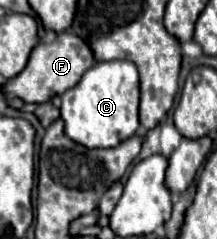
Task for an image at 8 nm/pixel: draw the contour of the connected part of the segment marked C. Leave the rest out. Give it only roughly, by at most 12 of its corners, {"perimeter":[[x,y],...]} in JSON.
{"perimeter":[[130,60],[96,62],[62,94],[68,138],[112,148],[140,128]]}

